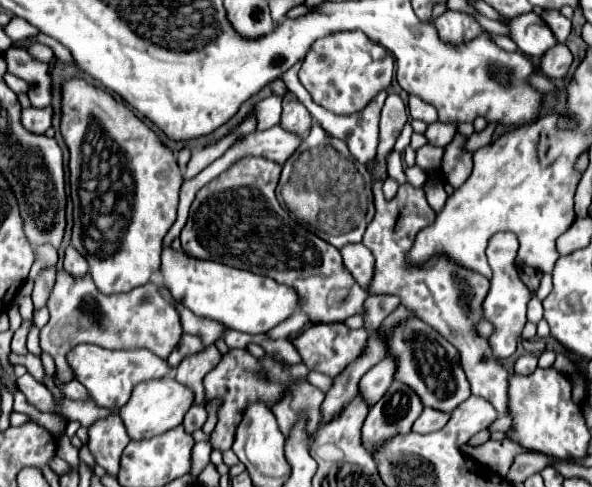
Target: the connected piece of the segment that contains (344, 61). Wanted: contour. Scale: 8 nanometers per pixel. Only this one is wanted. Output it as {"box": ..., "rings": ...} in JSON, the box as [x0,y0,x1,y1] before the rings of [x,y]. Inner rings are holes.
{"box":[299,31,393,115],"rings":[[[343,31],[343,35],[331,35],[331,39],[315,43],[299,69],[299,81],[311,93],[313,101],[339,115],[361,111],[381,89],[389,87],[391,77],[393,55],[371,43],[363,31]]]}

